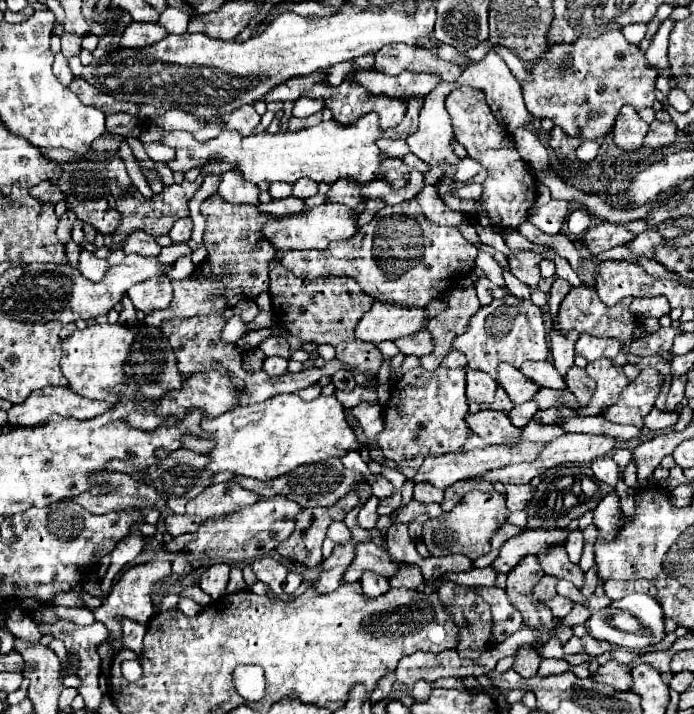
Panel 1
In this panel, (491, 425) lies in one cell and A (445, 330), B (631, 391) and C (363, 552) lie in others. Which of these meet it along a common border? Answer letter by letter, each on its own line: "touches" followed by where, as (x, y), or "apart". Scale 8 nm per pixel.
A: apart
B: apart
C: apart

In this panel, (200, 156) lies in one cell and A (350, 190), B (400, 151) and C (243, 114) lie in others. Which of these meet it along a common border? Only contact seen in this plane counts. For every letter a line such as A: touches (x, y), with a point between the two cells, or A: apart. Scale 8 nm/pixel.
A: touches (345, 180)
B: touches (378, 146)
C: touches (238, 132)

